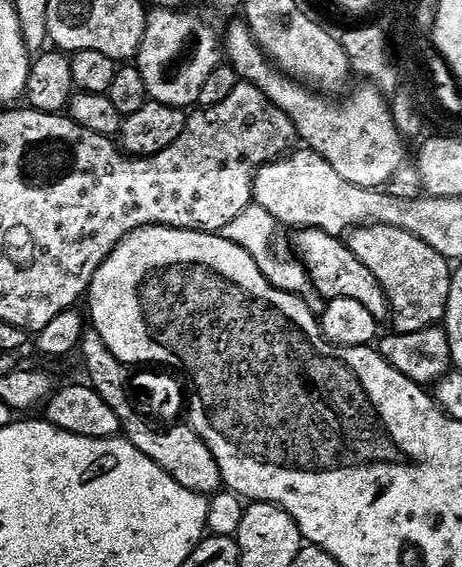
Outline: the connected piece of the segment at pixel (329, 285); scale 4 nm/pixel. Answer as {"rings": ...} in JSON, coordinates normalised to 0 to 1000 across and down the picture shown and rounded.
{"rings":[[[658,402],[645,404],[636,413],[643,414],[634,420],[634,441],[652,453],[649,467],[669,485],[671,496],[682,501],[697,526],[777,529],[777,536],[786,536],[786,543],[794,543],[794,550],[803,550],[803,557],[812,557],[820,571],[844,566],[846,541],[833,510],[825,506],[820,494],[812,494],[803,473],[794,473],[794,466],[786,466],[786,459],[777,459],[777,451],[768,451],[768,444],[760,444],[732,414]]]}

